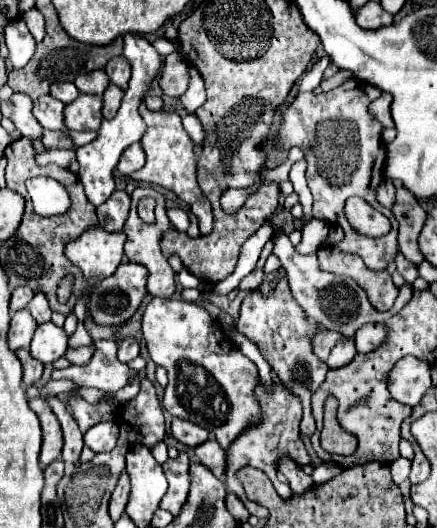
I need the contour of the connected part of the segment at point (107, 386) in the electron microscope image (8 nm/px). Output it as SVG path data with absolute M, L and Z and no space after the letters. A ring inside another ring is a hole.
M101 339L94 341L94 357L86 365L70 365L68 369L52 371L52 379L72 379L80 387L94 387L104 393L116 393L126 387L136 371L120 363L117 358L118 343Z

